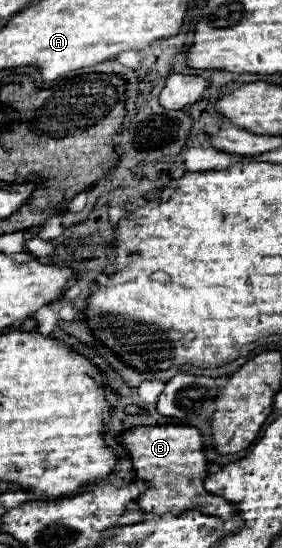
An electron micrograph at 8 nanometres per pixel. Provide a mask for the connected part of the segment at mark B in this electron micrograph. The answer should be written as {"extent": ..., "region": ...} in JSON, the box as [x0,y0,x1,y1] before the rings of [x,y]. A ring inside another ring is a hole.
{"extent":[121,424,239,518],"region":[[[165,424],[151,428],[137,426],[127,430],[121,442],[133,458],[133,468],[137,476],[149,484],[147,492],[137,498],[137,504],[145,512],[163,516],[163,514],[181,514],[185,510],[197,508],[205,514],[215,514],[221,518],[239,516],[237,506],[231,506],[233,502],[227,502],[225,498],[207,492],[203,486],[209,474],[207,470],[209,462],[205,456],[201,432],[195,426],[187,426],[187,424]]]}

